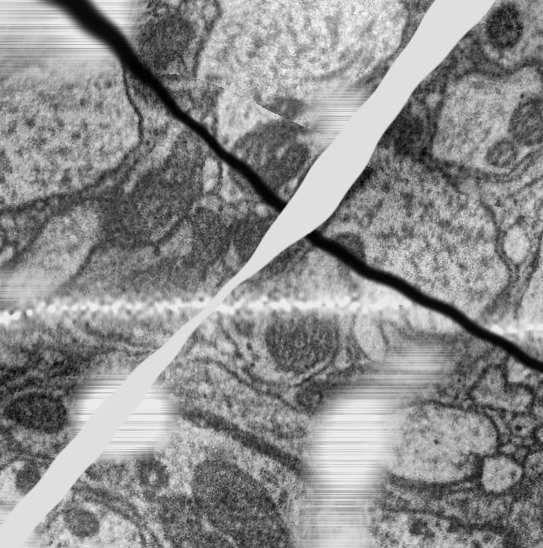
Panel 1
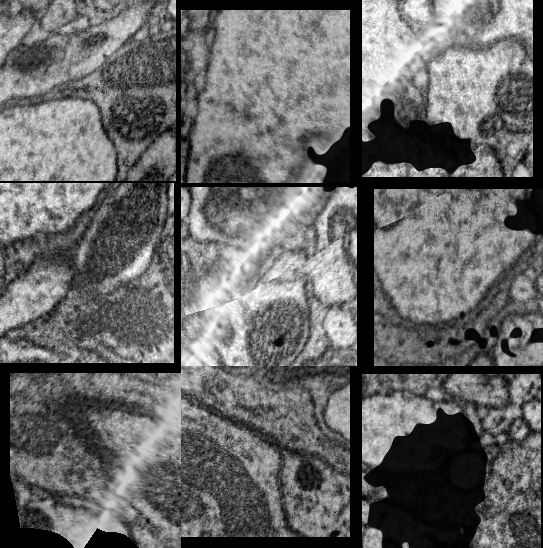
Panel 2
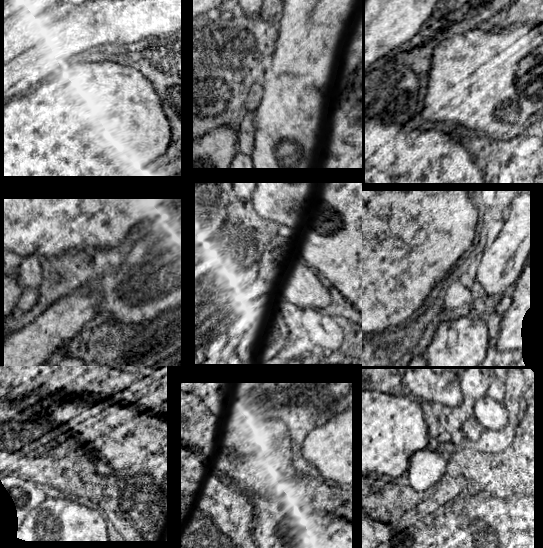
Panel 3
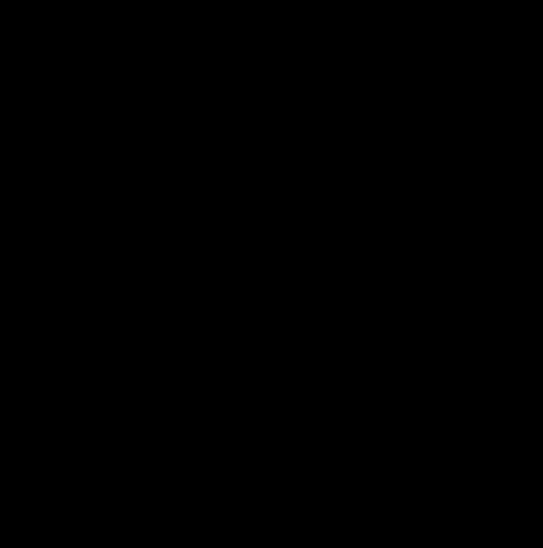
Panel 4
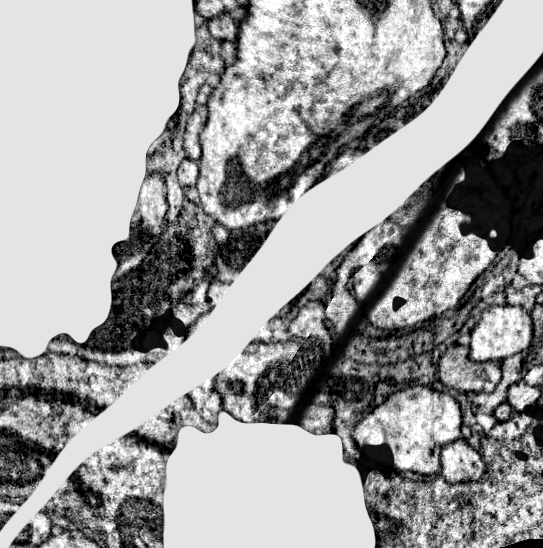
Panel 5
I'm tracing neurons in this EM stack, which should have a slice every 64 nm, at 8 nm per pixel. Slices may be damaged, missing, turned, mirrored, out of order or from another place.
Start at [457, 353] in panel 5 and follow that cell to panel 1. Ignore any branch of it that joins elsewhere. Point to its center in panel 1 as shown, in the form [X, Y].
[494, 392]

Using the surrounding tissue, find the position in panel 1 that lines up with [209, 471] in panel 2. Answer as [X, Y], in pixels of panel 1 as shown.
[236, 513]

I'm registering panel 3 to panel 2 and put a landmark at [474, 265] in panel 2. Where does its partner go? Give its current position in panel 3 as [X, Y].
[408, 274]

